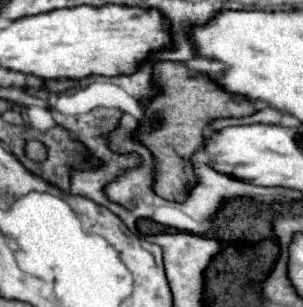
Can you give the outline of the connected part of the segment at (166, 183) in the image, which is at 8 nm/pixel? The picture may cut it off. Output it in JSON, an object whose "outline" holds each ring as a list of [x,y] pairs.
{"outline":[[[157,62],[155,78],[159,80],[161,94],[143,104],[145,122],[139,138],[157,156],[157,182],[155,192],[165,200],[185,202],[187,192],[197,182],[193,170],[193,154],[205,146],[203,130],[215,118],[243,118],[257,112],[253,100],[241,94],[223,90],[213,78],[199,70],[191,70],[181,62]]]}

